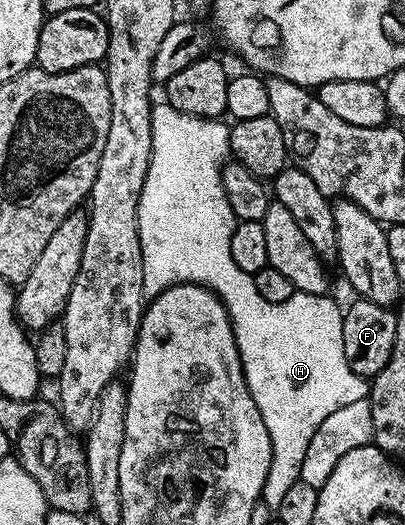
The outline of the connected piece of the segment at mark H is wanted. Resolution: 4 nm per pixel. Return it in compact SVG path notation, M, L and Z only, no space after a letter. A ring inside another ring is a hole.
M159 103L159 107L157 104L150 112L152 155L138 202L138 236L144 257L142 288L147 297L153 297L181 283L198 283L217 295L226 306L246 387L252 393L252 401L256 401L256 409L260 409L272 445L272 461L266 483L262 486L261 500L277 509L293 483L300 480L313 488L322 488L336 462L352 449L371 442L373 431L371 405L367 399L368 383L352 373L352 365L348 365L348 357L344 357L344 311L330 300L329 294L309 295L295 291L288 301L264 301L264 297L256 293L254 276L244 273L244 269L239 269L236 261L232 261L230 242L236 220L222 184L222 168L230 155L230 127L222 119L192 117L180 113L171 103Z

